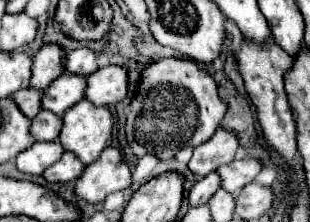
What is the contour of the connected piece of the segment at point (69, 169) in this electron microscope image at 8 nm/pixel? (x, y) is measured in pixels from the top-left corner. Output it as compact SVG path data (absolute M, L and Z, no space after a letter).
M63 153L63 157L53 163L45 173L43 177L47 181L57 181L57 183L69 183L69 181L77 181L77 177L83 173L85 165L79 161L79 157L75 157L73 153Z

